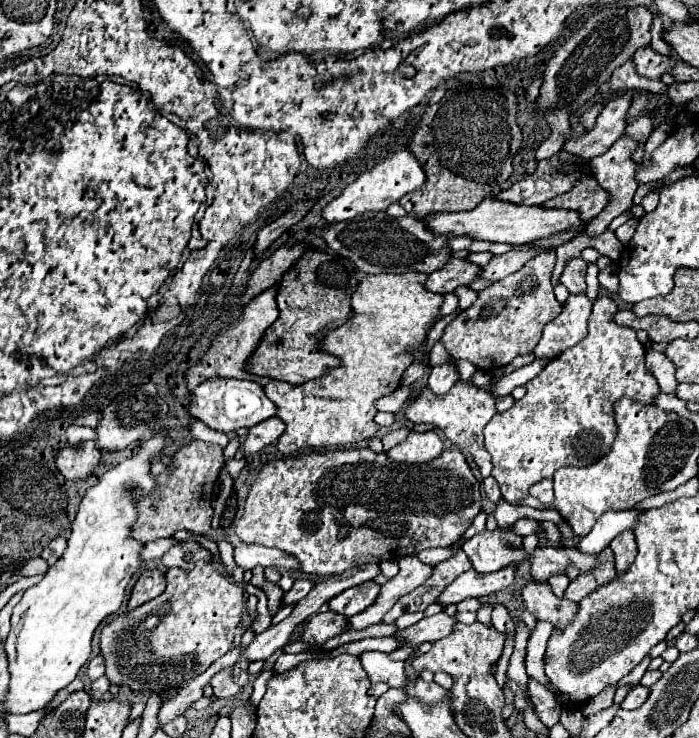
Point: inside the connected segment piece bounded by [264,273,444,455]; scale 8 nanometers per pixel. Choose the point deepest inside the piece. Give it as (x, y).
(391, 312)

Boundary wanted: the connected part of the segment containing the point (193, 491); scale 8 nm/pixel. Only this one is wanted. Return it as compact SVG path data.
M192 441L182 449L178 449L168 469L154 477L154 481L158 481L154 493L138 497L138 519L134 521L132 527L134 539L150 543L162 537L172 537L180 529L192 533L208 533L214 515L210 499L222 465L224 465L224 453L220 445Z

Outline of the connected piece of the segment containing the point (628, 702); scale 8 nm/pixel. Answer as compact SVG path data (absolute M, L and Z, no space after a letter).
M636 685L628 691L628 695L624 697L624 701L620 703L620 709L636 709L640 707L648 697L648 687L642 687L642 685Z

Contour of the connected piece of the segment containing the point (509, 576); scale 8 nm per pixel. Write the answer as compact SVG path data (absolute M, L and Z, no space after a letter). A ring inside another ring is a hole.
M506 567L494 573L476 573L470 569L468 573L460 573L438 597L436 603L448 605L448 603L460 603L468 597L482 597L492 595L498 589L508 589L514 585L514 569Z

